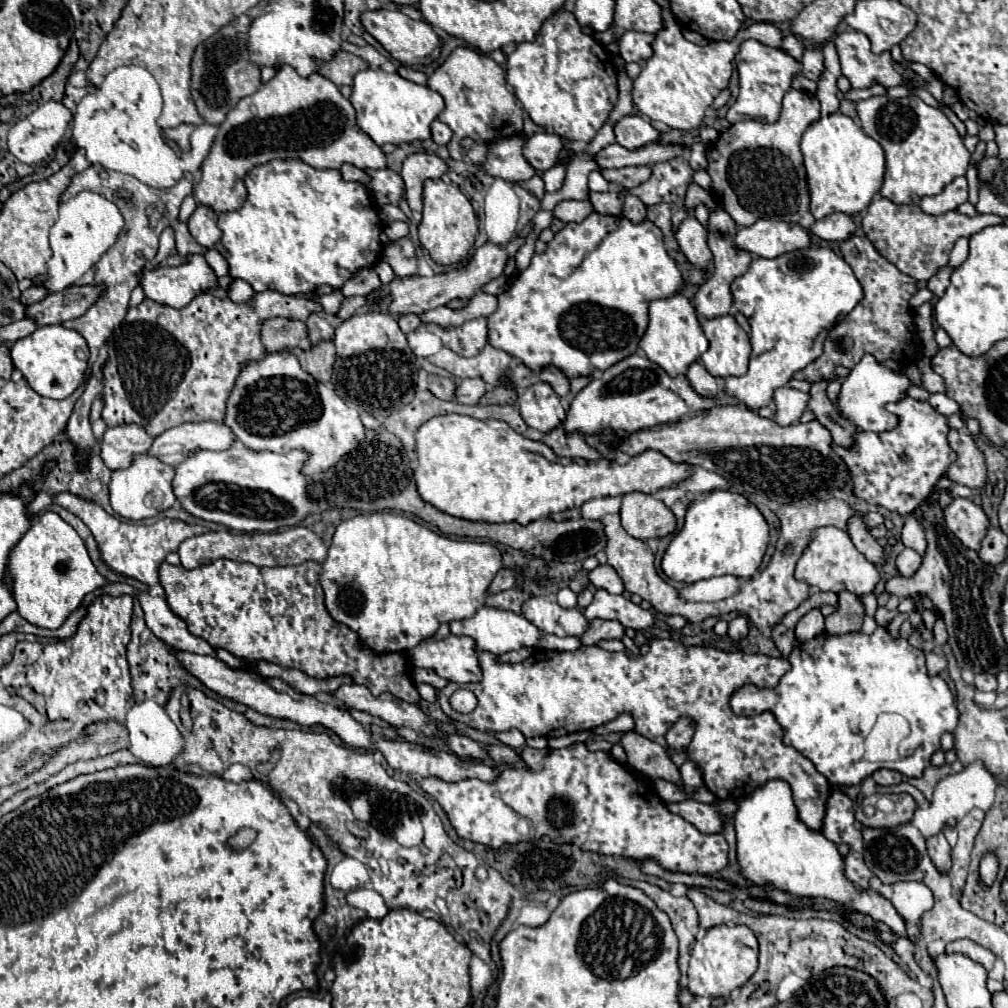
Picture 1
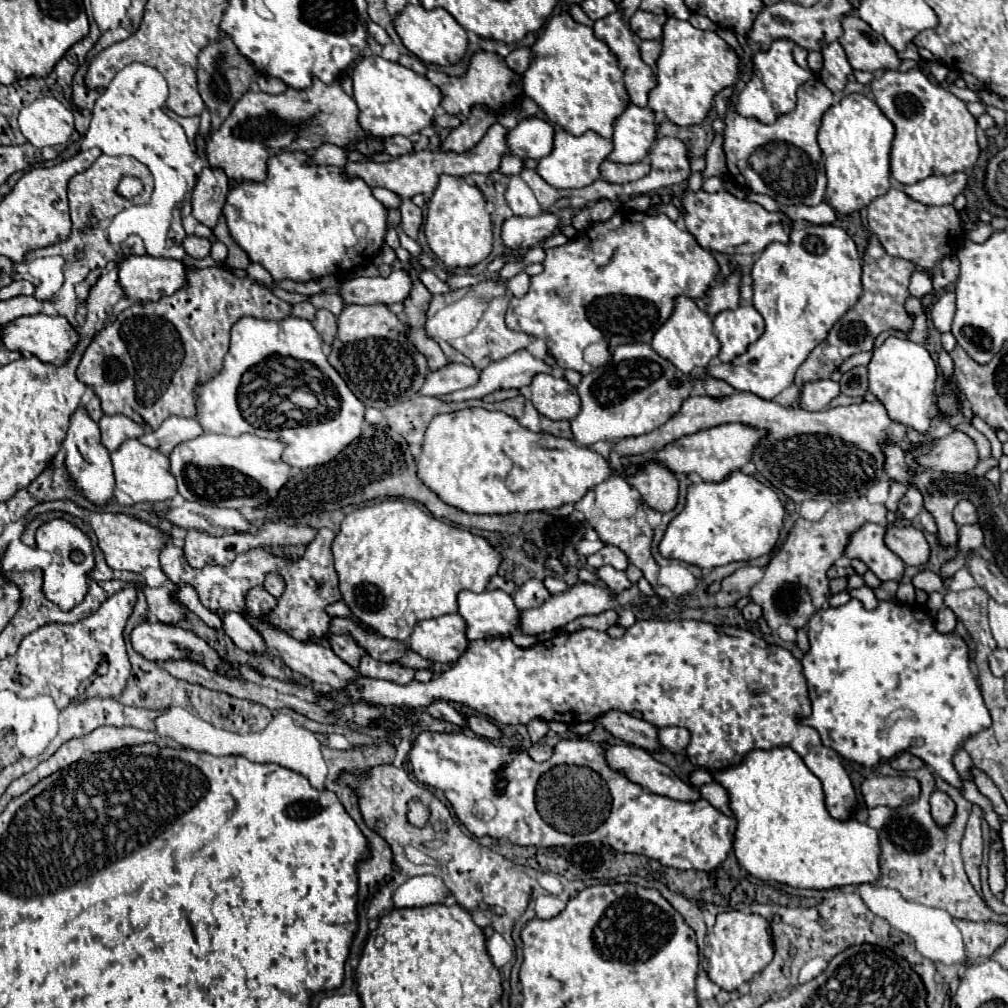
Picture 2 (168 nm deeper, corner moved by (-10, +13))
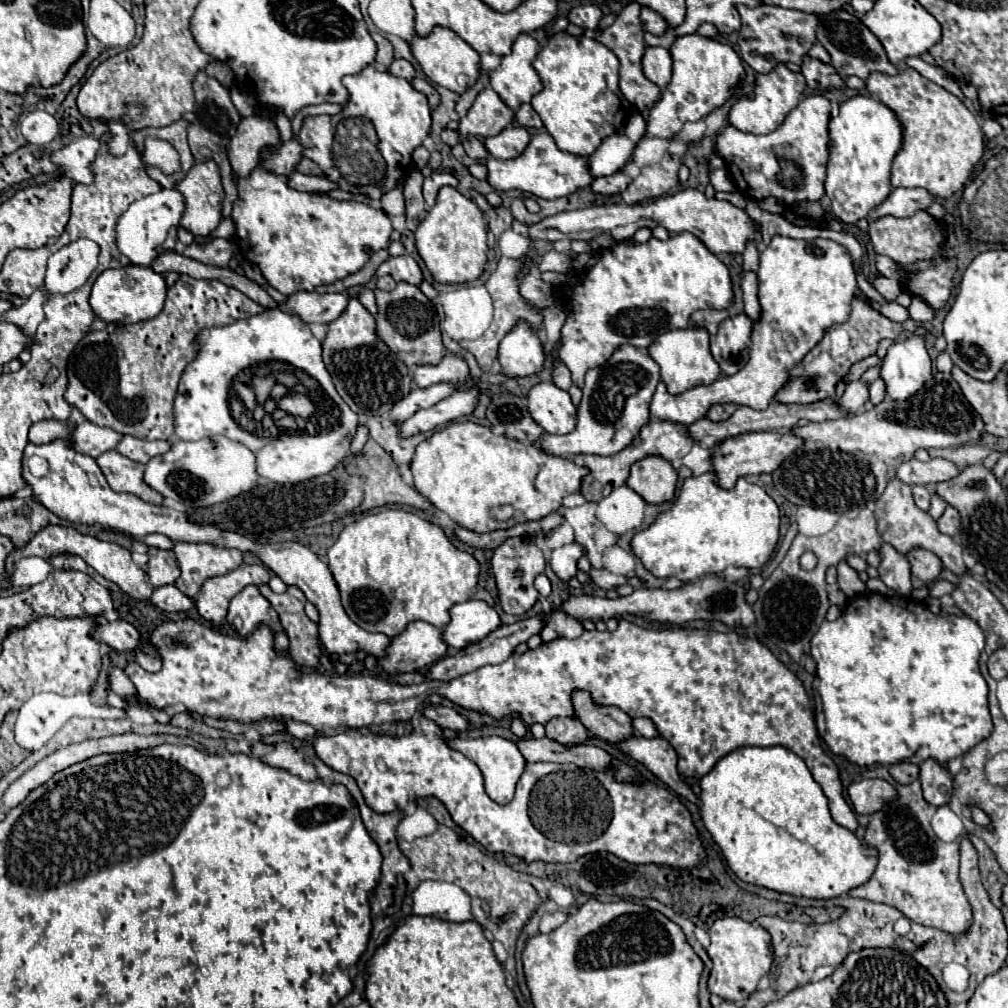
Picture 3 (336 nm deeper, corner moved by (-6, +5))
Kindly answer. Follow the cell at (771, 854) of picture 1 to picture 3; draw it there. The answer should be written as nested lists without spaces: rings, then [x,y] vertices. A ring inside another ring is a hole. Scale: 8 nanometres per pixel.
[[[741,747],[725,755],[699,781],[701,817],[721,847],[731,871],[745,883],[767,887],[779,893],[831,899],[869,881],[875,871],[875,851],[863,845],[853,831],[833,821],[829,801],[807,769],[805,761],[785,747]]]

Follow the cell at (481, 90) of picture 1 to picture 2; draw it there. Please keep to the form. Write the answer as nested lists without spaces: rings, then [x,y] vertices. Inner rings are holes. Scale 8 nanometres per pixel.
[[[489,51],[473,53],[465,75],[457,77],[457,75],[447,75],[443,71],[427,71],[427,79],[441,89],[443,93],[441,107],[451,115],[463,113],[467,117],[475,105],[481,105],[487,111],[499,115],[511,107],[517,107],[523,99],[523,83],[519,73],[509,69],[497,53],[489,53]]]

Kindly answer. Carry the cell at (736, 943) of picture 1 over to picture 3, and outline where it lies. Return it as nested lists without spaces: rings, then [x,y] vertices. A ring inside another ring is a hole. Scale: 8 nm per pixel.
[[[721,917],[709,929],[711,945],[707,953],[713,961],[713,971],[709,975],[709,991],[727,1001],[747,999],[761,977],[765,977],[773,963],[771,935],[763,927],[755,927],[739,917]]]

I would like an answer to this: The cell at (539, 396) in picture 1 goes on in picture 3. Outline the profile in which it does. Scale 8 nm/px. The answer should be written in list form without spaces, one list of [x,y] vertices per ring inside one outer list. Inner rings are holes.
[[[537,383],[527,395],[527,409],[547,433],[567,435],[575,429],[577,409],[569,393],[553,383]]]

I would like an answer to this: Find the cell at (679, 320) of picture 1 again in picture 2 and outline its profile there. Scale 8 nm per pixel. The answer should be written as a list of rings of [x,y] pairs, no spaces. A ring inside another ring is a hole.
[[[677,297],[671,317],[657,329],[653,335],[651,347],[663,357],[669,359],[681,373],[691,373],[695,367],[707,367],[709,359],[719,353],[719,339],[713,333],[713,319],[701,311],[693,299]]]

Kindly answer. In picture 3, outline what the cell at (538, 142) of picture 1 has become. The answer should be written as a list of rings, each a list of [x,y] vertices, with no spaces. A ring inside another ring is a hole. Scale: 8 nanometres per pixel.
[[[507,127],[499,135],[485,137],[483,145],[493,157],[515,157],[523,145],[527,145],[529,133],[523,127]]]

